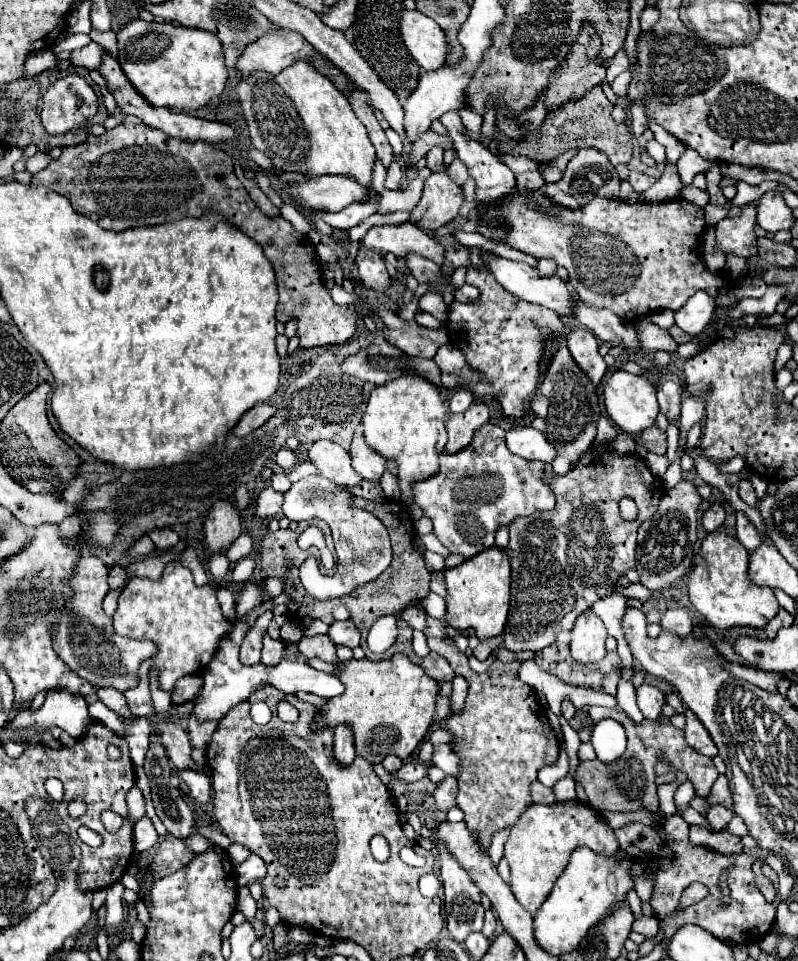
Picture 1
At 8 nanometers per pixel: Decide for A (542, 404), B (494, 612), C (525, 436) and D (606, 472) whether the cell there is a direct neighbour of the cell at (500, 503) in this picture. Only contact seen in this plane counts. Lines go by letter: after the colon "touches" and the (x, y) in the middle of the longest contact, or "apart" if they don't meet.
A: apart
B: touches (480, 552)
C: touches (519, 456)
D: touches (543, 510)

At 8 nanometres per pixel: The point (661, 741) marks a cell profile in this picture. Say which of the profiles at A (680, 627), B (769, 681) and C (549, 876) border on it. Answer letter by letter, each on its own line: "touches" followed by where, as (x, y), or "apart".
A: apart
B: apart
C: touches (593, 807)

